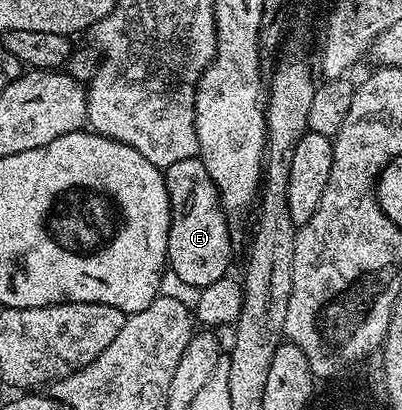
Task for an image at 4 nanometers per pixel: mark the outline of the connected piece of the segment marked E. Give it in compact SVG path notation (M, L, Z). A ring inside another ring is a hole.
M198 157L181 159L165 170L167 178L167 194L171 204L171 226L167 240L167 265L175 272L175 277L183 285L192 285L195 291L217 283L217 279L228 276L231 265L231 229L227 226L228 214L224 213L219 203L219 192L205 171L203 162Z

